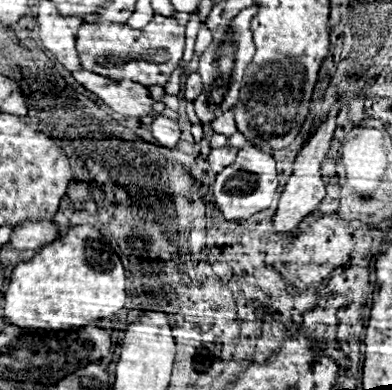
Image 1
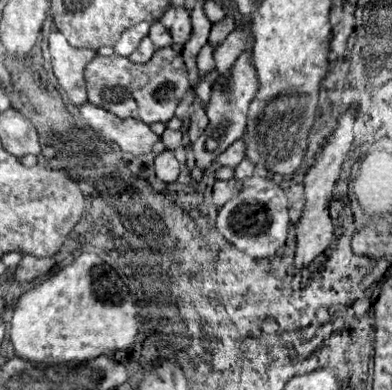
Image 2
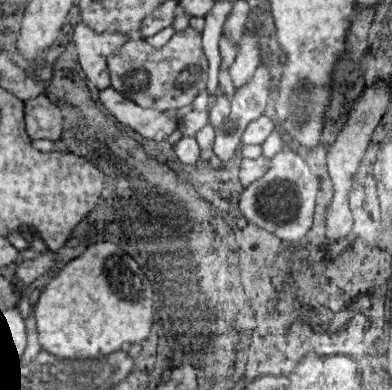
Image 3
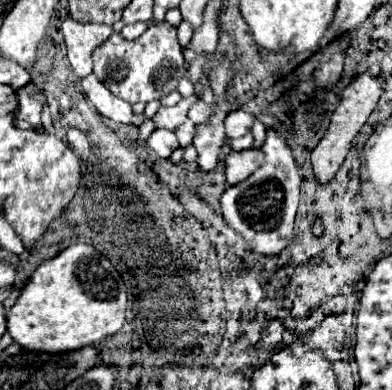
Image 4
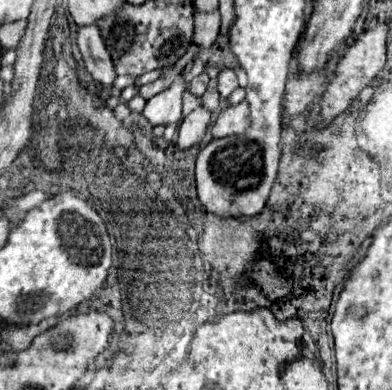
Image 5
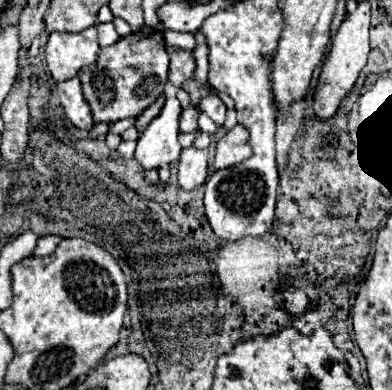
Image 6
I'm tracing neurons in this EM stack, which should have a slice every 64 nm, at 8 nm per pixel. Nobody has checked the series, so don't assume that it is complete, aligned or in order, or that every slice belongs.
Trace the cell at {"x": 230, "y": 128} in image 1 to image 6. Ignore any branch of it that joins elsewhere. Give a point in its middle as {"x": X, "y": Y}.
{"x": 212, "y": 105}

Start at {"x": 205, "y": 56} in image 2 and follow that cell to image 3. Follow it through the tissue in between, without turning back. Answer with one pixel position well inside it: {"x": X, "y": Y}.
{"x": 229, "y": 51}

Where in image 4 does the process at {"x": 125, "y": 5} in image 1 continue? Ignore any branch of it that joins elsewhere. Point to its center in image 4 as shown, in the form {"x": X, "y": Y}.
{"x": 141, "y": 9}

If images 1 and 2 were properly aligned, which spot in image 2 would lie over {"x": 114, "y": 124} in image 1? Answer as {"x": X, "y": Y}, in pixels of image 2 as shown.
{"x": 119, "y": 166}

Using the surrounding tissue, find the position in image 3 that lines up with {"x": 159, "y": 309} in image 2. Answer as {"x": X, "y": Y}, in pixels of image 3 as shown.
{"x": 175, "y": 293}

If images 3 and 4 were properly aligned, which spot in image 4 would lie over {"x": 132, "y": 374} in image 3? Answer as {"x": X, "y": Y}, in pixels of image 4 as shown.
{"x": 104, "y": 365}

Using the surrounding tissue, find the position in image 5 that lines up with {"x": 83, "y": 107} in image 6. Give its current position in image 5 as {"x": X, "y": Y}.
{"x": 99, "y": 57}

